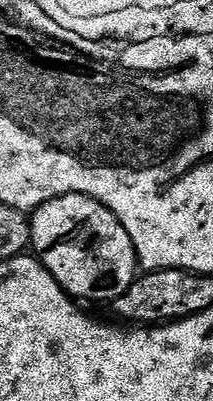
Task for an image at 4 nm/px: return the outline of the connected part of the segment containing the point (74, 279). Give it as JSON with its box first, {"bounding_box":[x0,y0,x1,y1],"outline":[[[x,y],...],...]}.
{"bounding_box":[31,194,139,302],"outline":[[[83,194],[56,196],[39,206],[31,216],[31,248],[42,266],[59,282],[59,286],[78,301],[106,300],[112,302],[131,286],[139,275],[137,251],[131,242],[131,234],[123,230],[119,218],[107,210],[95,198]]]}

